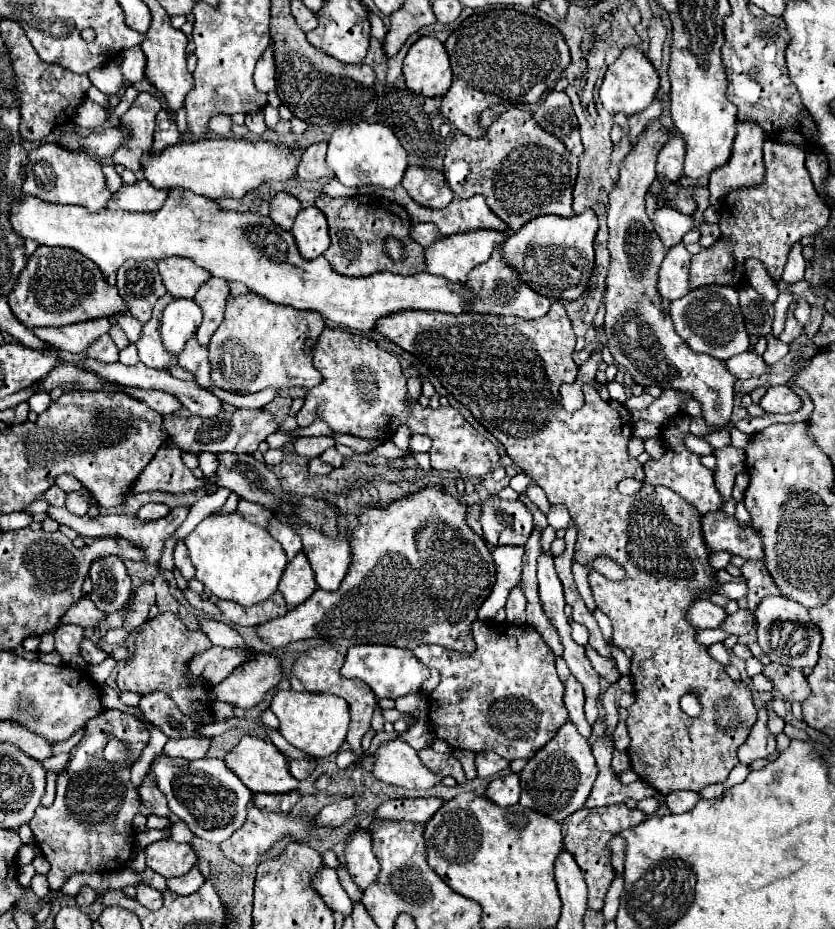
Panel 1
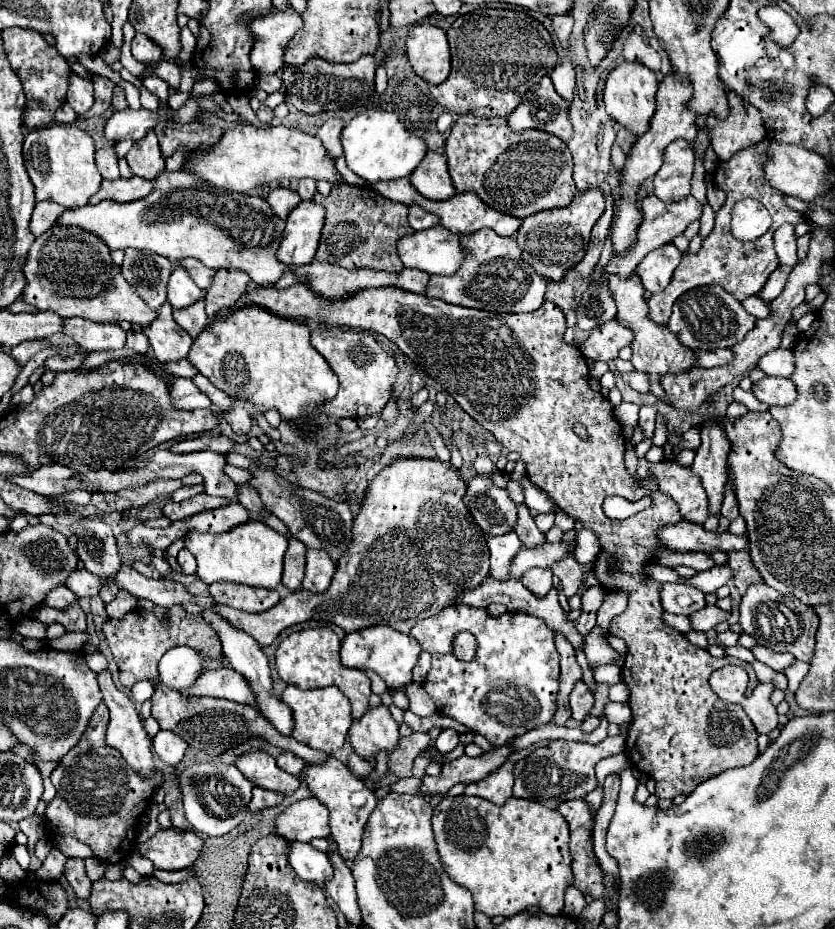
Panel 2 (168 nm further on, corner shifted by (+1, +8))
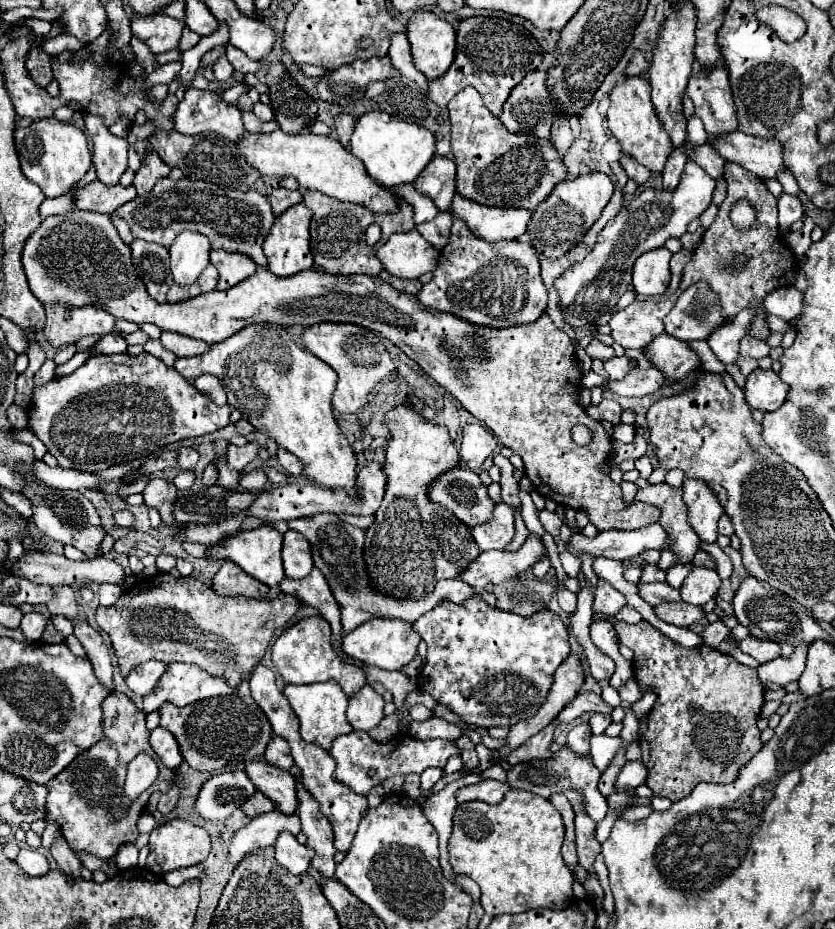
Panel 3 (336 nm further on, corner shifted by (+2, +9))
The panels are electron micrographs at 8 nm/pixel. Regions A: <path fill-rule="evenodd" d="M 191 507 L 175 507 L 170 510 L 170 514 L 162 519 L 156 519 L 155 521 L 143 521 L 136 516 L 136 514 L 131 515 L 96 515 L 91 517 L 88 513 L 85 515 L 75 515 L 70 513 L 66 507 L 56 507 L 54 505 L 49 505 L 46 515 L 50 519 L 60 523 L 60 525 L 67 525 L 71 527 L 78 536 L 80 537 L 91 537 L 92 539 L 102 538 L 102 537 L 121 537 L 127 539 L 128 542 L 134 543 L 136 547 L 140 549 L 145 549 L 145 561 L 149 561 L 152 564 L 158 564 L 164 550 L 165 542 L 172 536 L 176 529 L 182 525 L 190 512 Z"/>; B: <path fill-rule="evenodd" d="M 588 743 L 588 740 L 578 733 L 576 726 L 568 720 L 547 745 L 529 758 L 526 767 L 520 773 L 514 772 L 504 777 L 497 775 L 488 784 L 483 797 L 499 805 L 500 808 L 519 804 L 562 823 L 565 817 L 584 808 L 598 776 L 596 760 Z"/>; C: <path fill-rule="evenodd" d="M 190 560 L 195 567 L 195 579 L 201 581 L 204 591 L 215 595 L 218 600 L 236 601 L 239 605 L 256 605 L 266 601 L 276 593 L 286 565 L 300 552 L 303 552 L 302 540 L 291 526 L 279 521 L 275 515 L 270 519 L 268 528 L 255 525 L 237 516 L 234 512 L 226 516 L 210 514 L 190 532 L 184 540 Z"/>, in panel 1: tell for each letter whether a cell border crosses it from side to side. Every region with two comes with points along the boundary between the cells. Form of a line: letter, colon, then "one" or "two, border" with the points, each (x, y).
A: one
B: two, border (519, 773), (520, 788), (519, 803)
C: two, border (267, 529), (267, 532), (281, 546), (289, 560)

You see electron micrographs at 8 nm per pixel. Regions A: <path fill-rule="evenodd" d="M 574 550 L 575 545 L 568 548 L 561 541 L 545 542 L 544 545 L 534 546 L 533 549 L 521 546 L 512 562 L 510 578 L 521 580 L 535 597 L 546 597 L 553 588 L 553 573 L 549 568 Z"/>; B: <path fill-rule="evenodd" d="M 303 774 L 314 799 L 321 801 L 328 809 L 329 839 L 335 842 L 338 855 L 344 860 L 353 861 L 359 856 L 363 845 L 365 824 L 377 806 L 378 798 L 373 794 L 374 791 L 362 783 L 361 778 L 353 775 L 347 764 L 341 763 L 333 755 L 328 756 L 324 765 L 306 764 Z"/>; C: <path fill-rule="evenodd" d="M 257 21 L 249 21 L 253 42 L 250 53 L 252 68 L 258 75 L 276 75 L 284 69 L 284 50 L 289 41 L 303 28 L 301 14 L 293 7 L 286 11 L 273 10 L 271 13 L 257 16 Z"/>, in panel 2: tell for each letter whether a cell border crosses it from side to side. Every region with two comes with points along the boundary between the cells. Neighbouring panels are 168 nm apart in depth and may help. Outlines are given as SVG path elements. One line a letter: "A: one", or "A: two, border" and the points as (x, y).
A: two, border (548, 569), (531, 567), (520, 579)
B: one
C: one

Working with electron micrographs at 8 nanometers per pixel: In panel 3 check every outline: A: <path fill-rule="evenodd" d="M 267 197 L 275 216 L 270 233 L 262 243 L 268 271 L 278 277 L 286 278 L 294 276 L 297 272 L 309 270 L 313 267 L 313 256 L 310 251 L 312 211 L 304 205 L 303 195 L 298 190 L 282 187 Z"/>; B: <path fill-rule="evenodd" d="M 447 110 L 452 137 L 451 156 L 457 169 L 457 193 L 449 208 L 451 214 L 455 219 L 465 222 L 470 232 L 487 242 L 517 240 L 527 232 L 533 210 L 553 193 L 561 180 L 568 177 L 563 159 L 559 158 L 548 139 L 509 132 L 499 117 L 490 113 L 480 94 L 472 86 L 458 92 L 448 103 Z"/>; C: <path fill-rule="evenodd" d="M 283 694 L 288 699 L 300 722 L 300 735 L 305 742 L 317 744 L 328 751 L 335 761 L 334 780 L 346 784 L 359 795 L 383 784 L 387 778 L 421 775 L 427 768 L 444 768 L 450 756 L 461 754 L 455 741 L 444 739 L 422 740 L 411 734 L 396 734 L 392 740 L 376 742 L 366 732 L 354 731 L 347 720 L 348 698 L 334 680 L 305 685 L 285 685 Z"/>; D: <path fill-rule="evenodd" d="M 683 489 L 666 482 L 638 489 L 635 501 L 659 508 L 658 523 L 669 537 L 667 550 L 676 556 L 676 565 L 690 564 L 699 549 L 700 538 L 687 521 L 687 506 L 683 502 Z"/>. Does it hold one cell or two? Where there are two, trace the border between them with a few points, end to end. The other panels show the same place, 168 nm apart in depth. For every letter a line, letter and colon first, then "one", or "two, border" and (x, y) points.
A: two, border (302, 203), (298, 202), (291, 205), (275, 217)
B: two, border (457, 193), (484, 205), (526, 207), (532, 211)
C: two, border (353, 731), (338, 735), (327, 750)
D: one

